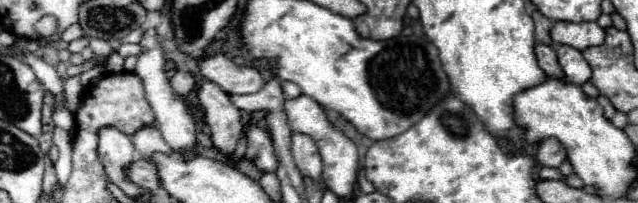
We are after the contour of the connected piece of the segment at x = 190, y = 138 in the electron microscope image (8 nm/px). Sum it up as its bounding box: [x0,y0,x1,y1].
[136,29,198,159]

